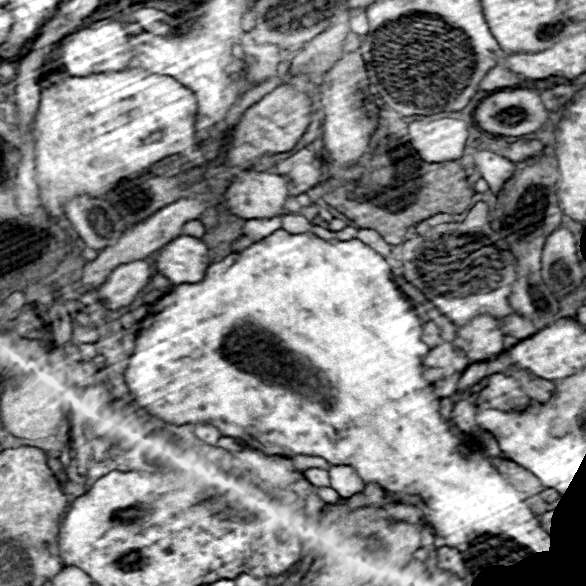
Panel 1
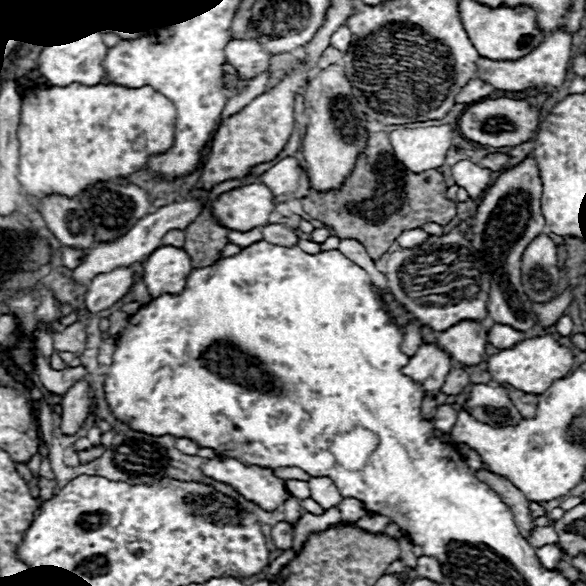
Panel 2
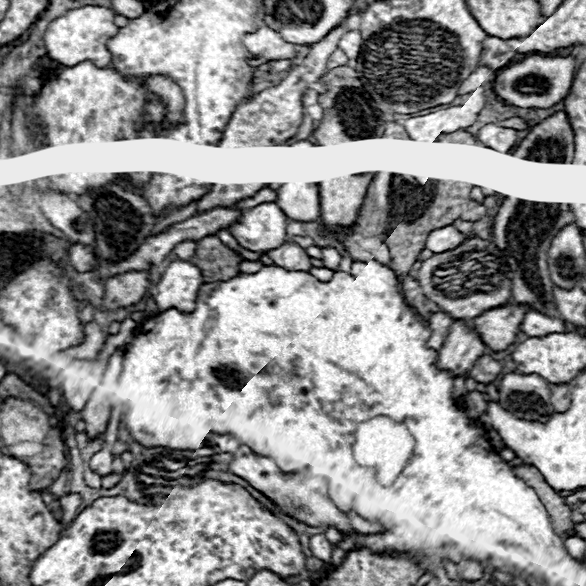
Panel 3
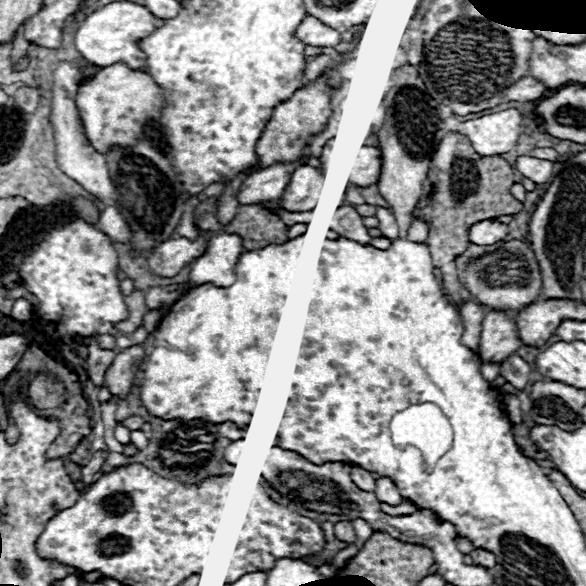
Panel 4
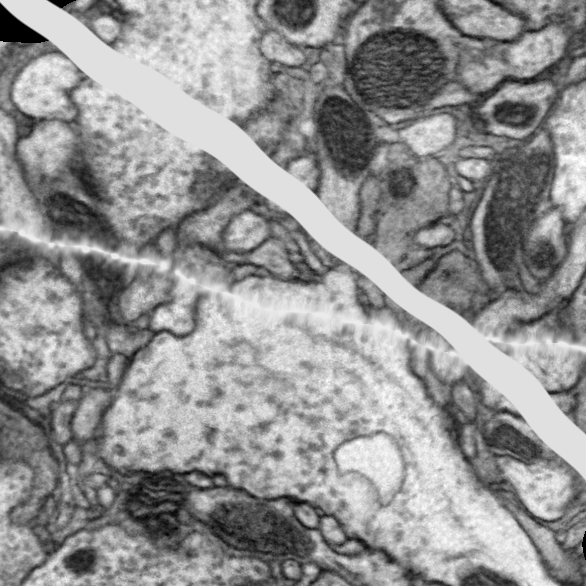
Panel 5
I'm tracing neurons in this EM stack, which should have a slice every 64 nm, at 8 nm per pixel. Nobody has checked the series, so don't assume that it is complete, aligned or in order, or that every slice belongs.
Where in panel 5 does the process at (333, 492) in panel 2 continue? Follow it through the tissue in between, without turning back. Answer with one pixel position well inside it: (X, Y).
(333, 533)

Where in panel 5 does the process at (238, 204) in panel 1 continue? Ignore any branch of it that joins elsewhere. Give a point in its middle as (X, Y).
(249, 230)

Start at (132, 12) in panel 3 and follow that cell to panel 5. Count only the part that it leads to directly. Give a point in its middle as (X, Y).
(108, 27)

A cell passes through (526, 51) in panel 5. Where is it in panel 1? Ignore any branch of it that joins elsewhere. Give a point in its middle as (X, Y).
(572, 58)

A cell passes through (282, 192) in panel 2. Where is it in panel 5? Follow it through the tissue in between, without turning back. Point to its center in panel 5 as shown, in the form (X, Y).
(304, 173)

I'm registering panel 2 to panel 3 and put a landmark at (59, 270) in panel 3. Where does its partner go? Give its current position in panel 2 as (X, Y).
(49, 264)

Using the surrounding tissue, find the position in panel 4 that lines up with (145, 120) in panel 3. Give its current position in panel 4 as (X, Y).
(184, 119)

